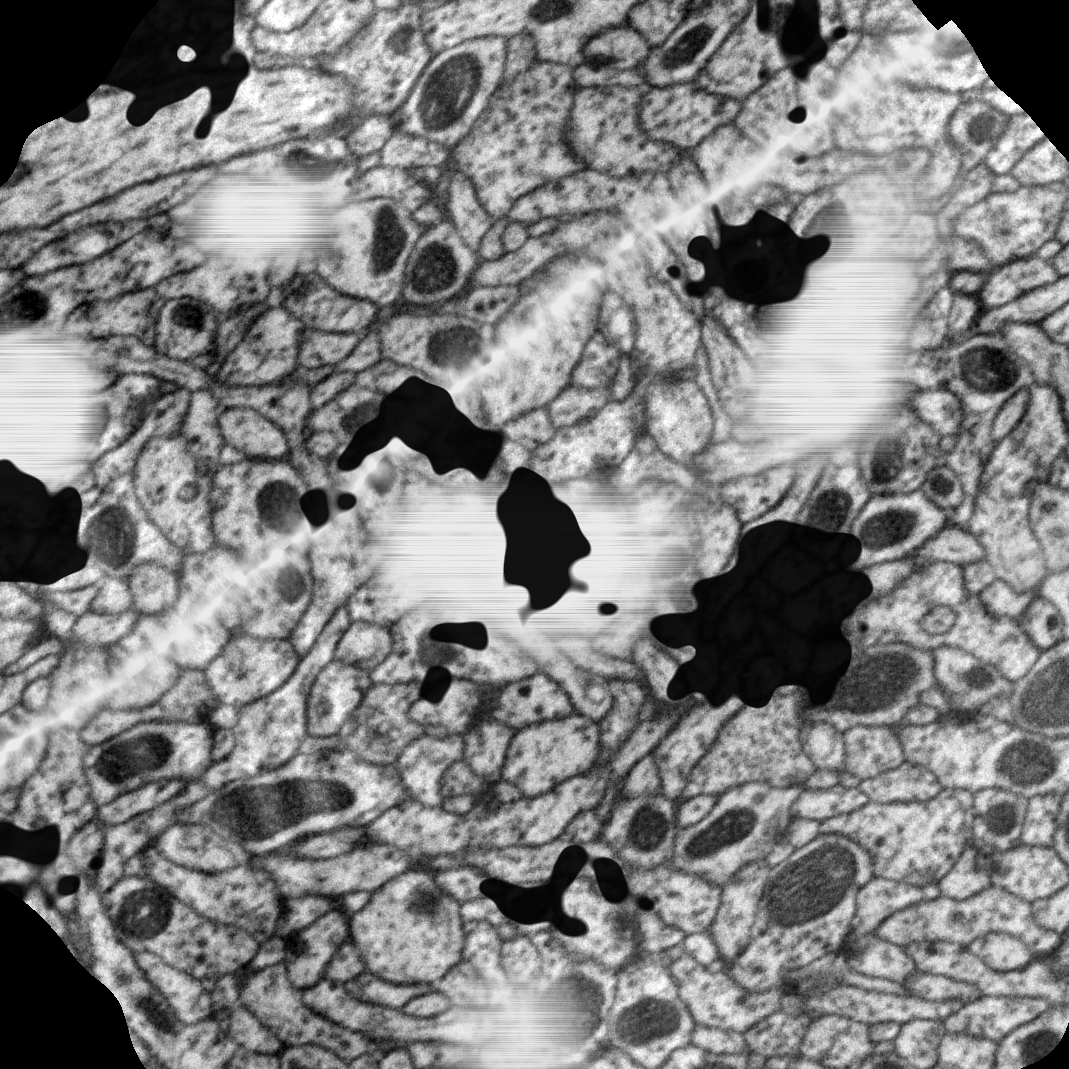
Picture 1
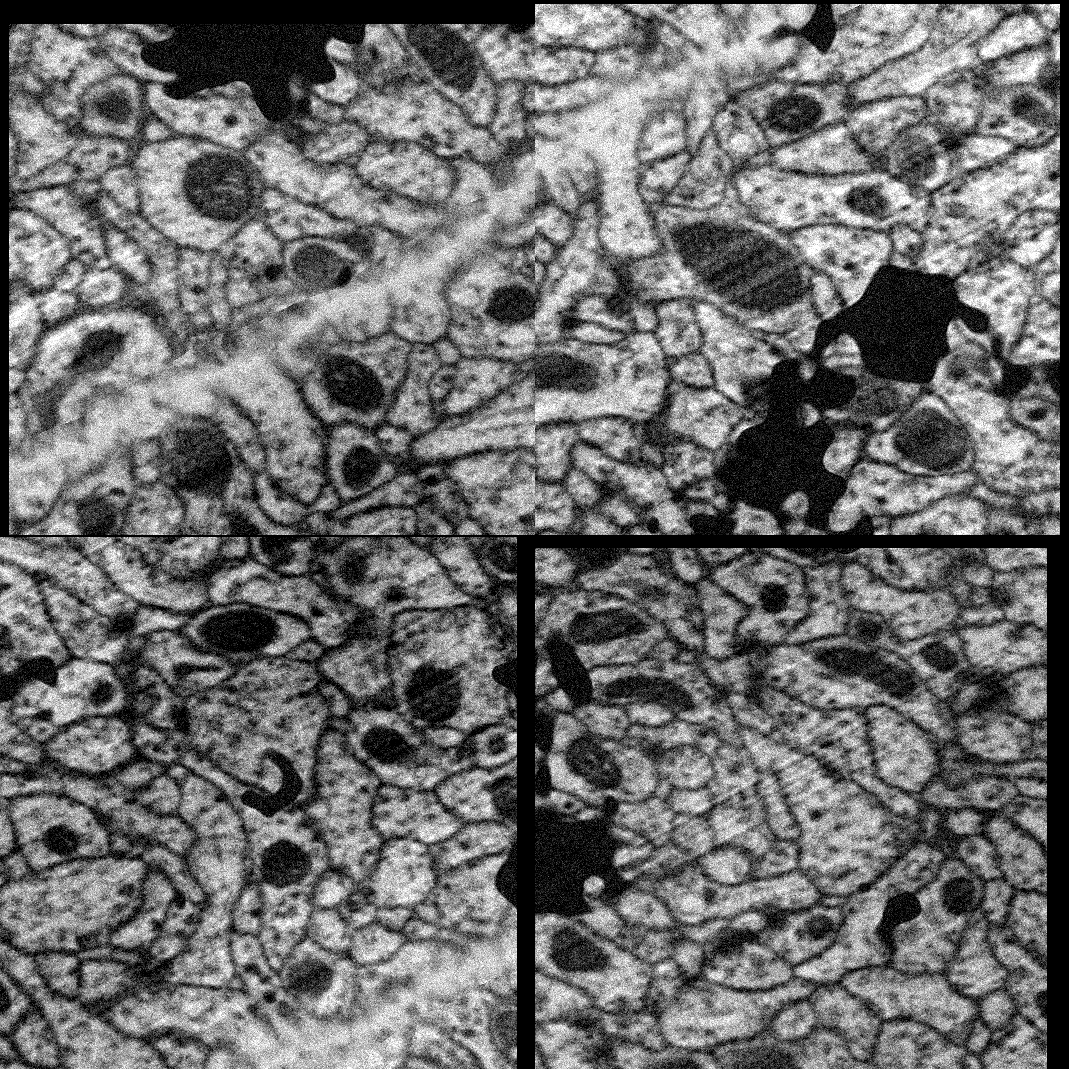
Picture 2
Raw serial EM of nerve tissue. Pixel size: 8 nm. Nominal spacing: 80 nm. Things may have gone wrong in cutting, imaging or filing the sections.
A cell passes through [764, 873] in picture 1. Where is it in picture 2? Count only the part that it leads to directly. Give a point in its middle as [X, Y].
[477, 380]

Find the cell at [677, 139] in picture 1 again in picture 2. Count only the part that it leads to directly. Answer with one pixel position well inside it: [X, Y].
[398, 813]

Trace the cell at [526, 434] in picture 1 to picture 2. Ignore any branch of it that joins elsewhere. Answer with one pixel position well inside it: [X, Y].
[61, 971]

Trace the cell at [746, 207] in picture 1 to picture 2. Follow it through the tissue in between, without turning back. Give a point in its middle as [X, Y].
[326, 928]

